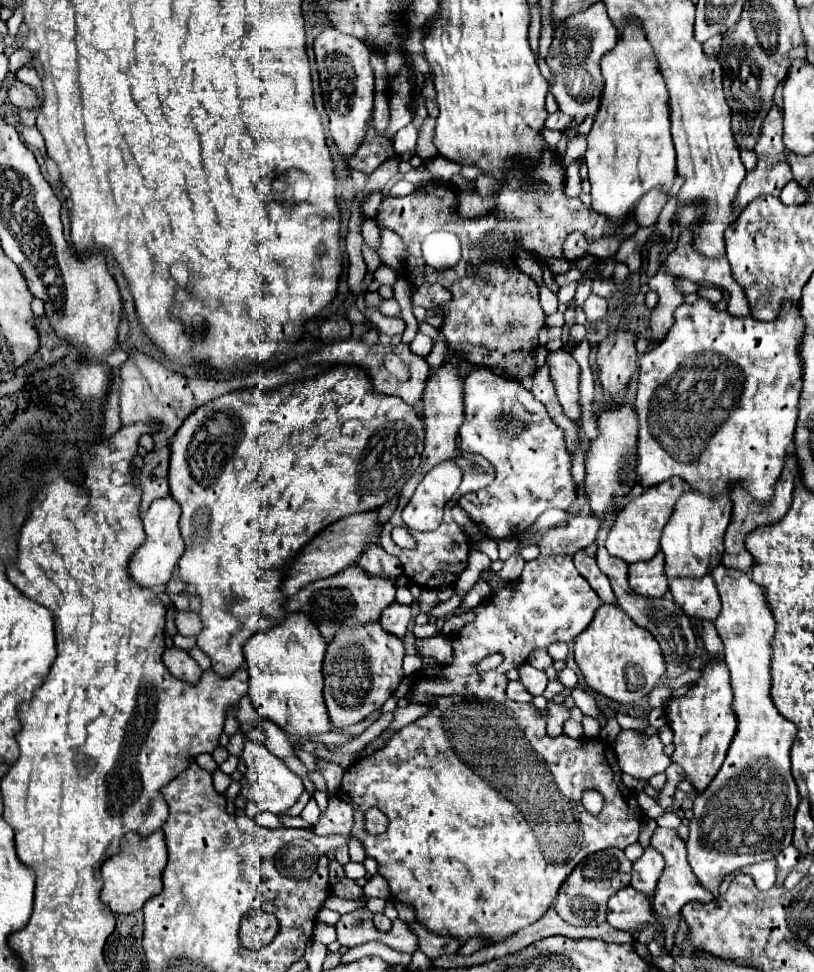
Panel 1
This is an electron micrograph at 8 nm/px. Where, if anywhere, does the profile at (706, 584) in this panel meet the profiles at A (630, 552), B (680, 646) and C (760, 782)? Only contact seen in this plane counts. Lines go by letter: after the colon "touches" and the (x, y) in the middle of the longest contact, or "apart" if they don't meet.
A: apart
B: touches (682, 609)
C: touches (718, 595)

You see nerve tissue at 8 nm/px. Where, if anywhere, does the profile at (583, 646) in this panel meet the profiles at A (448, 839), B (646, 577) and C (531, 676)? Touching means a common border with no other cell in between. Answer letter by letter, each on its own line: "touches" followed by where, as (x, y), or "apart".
A: touches (589, 623)
B: apart
C: apart

